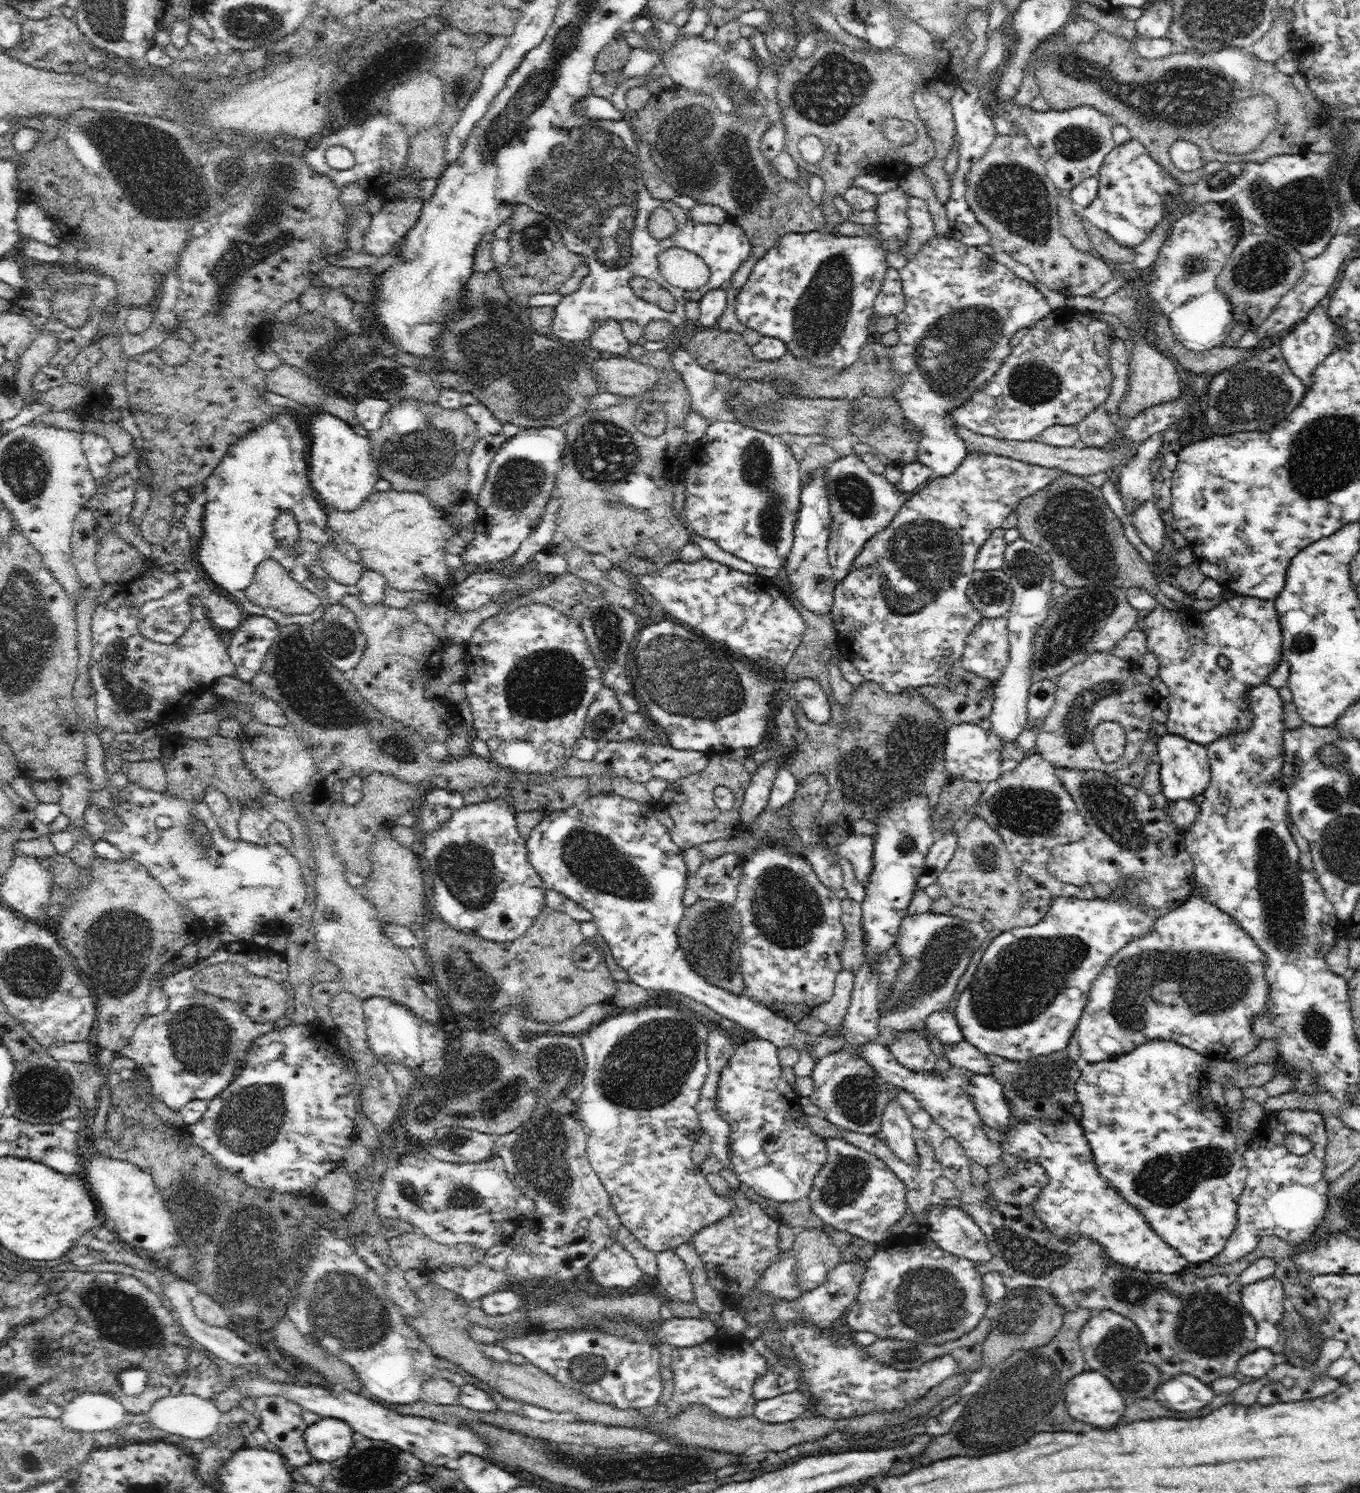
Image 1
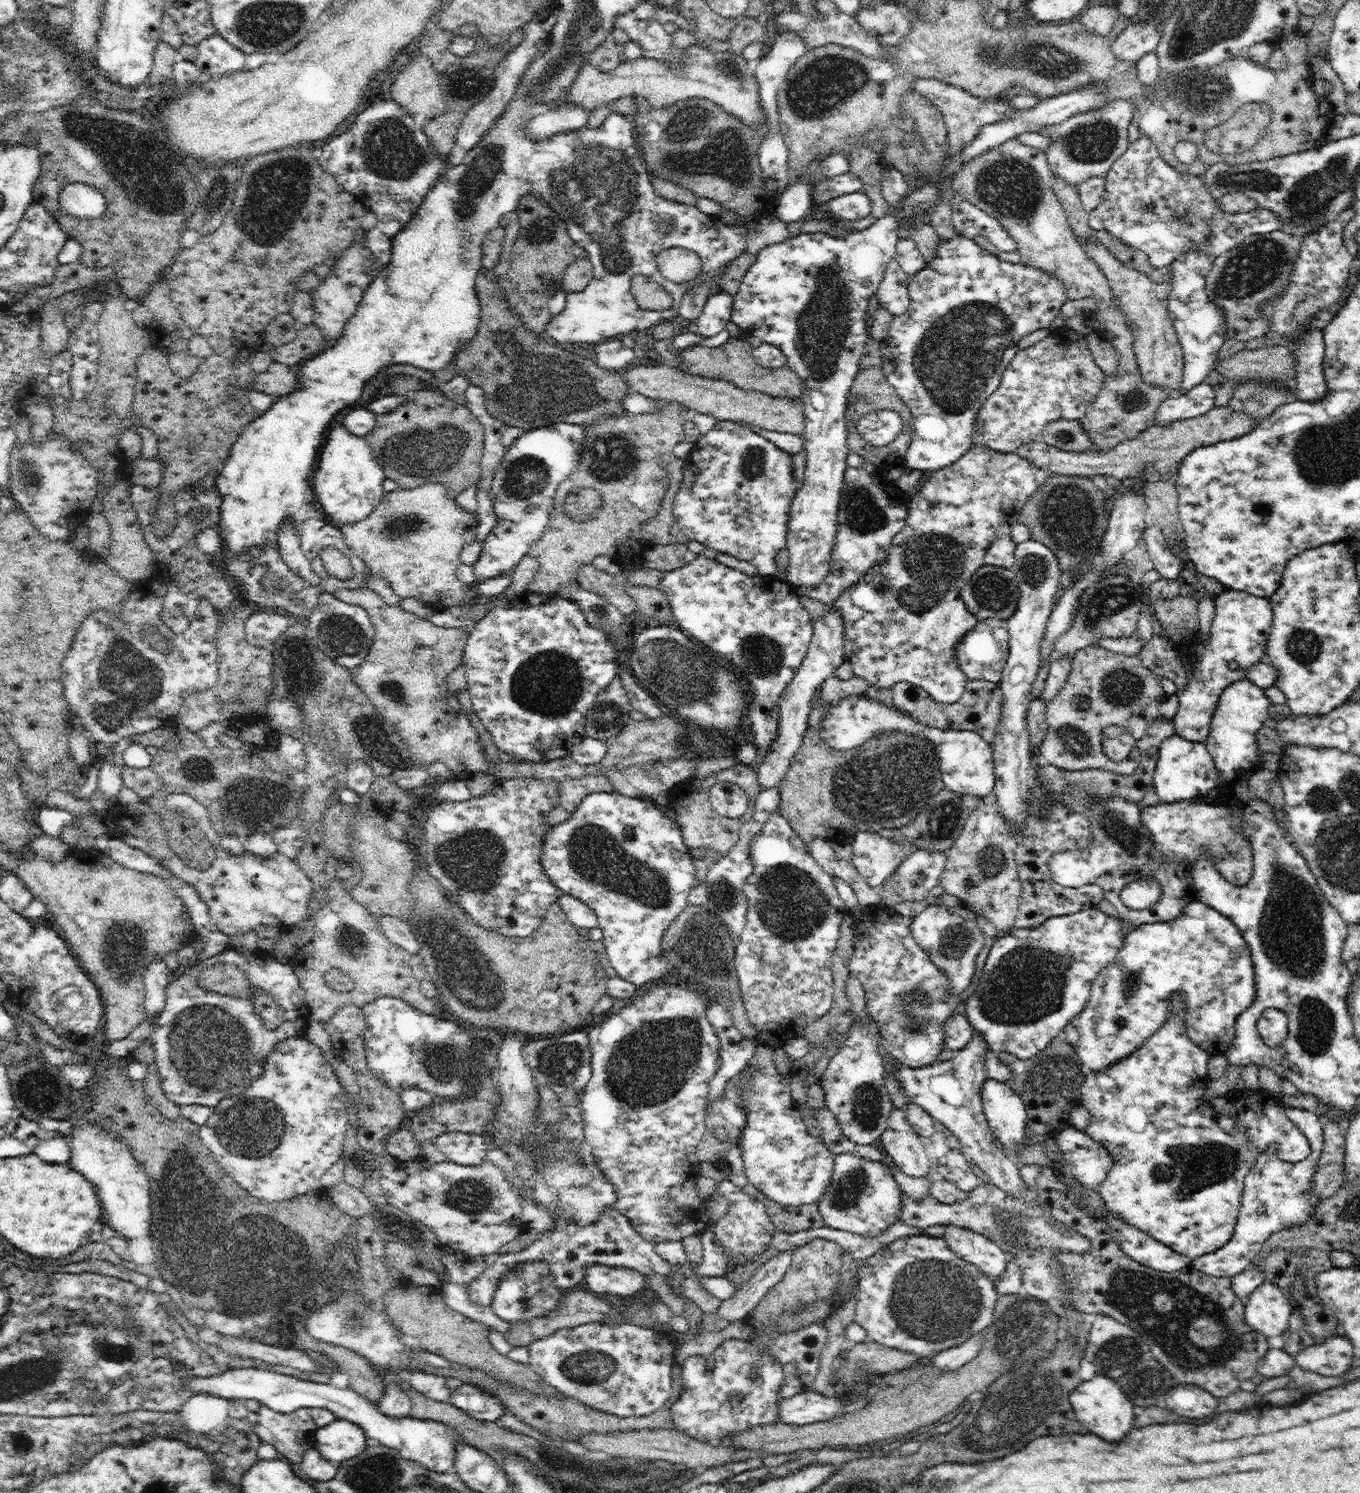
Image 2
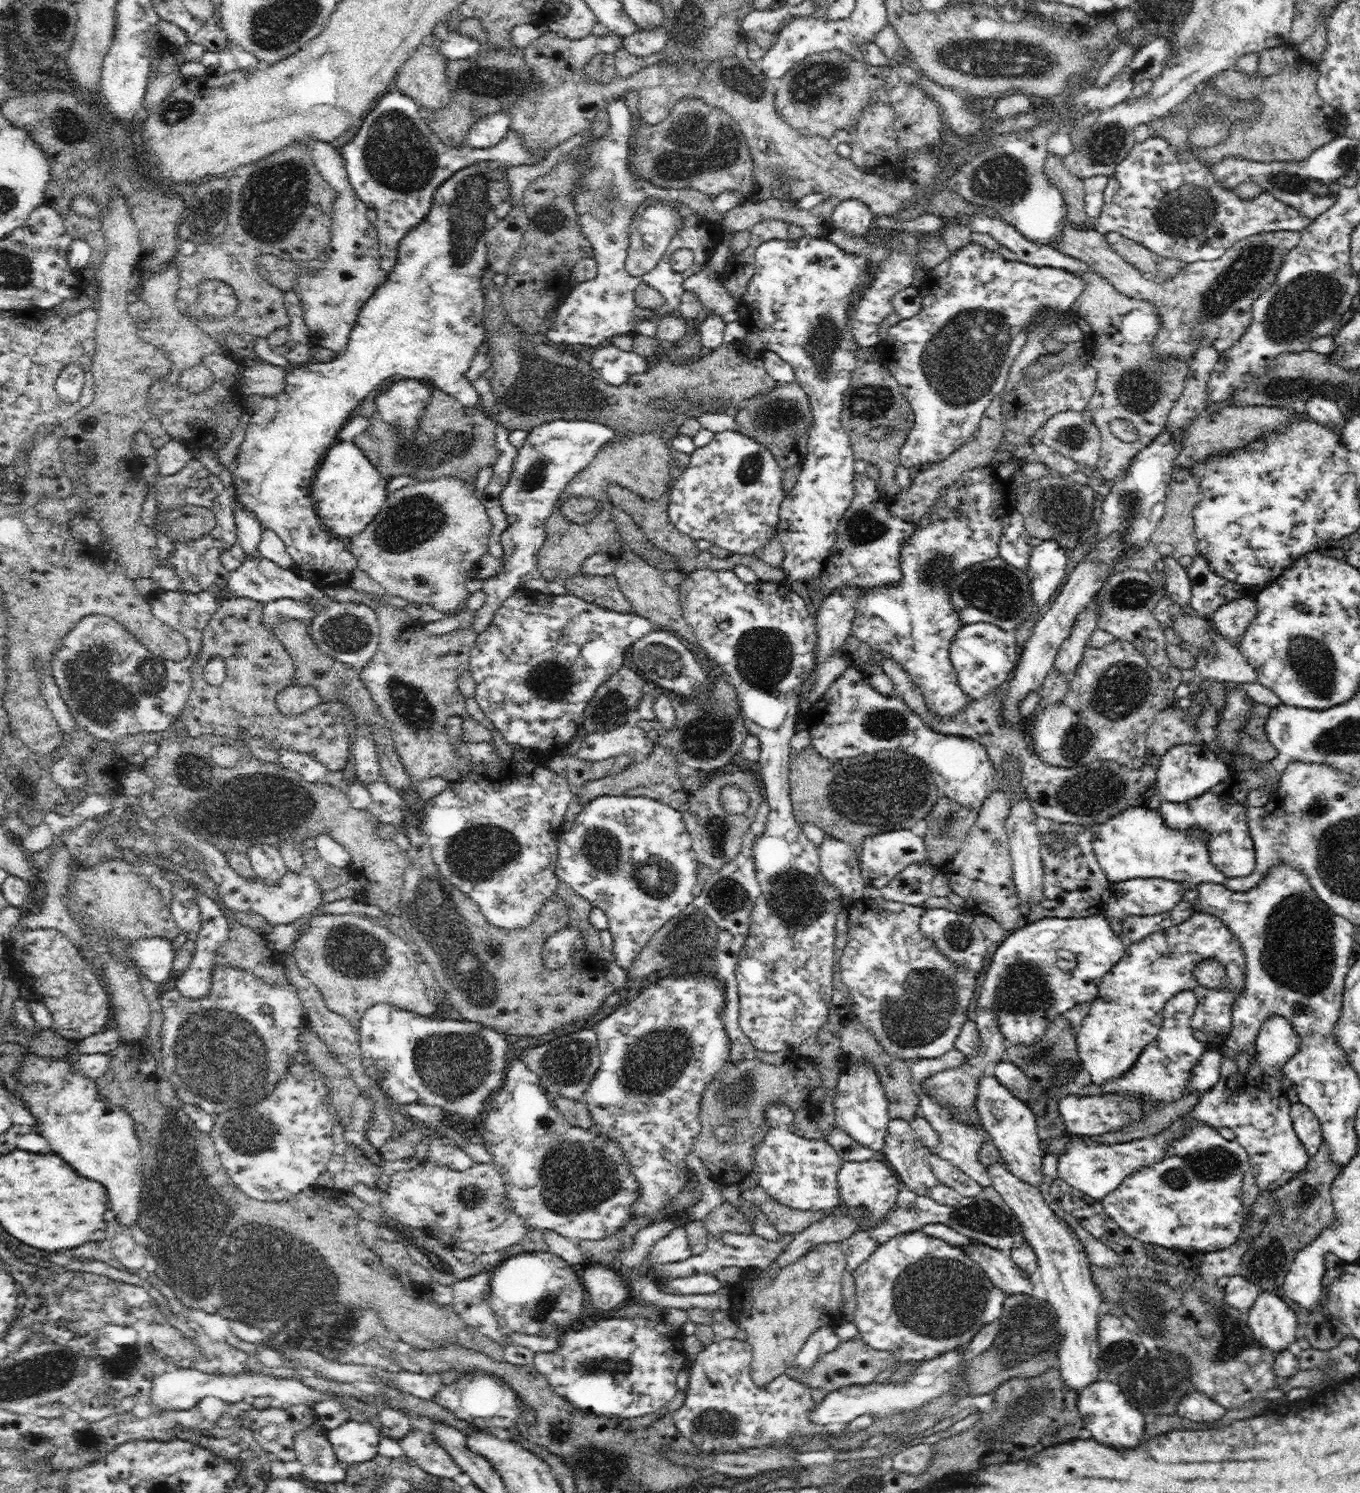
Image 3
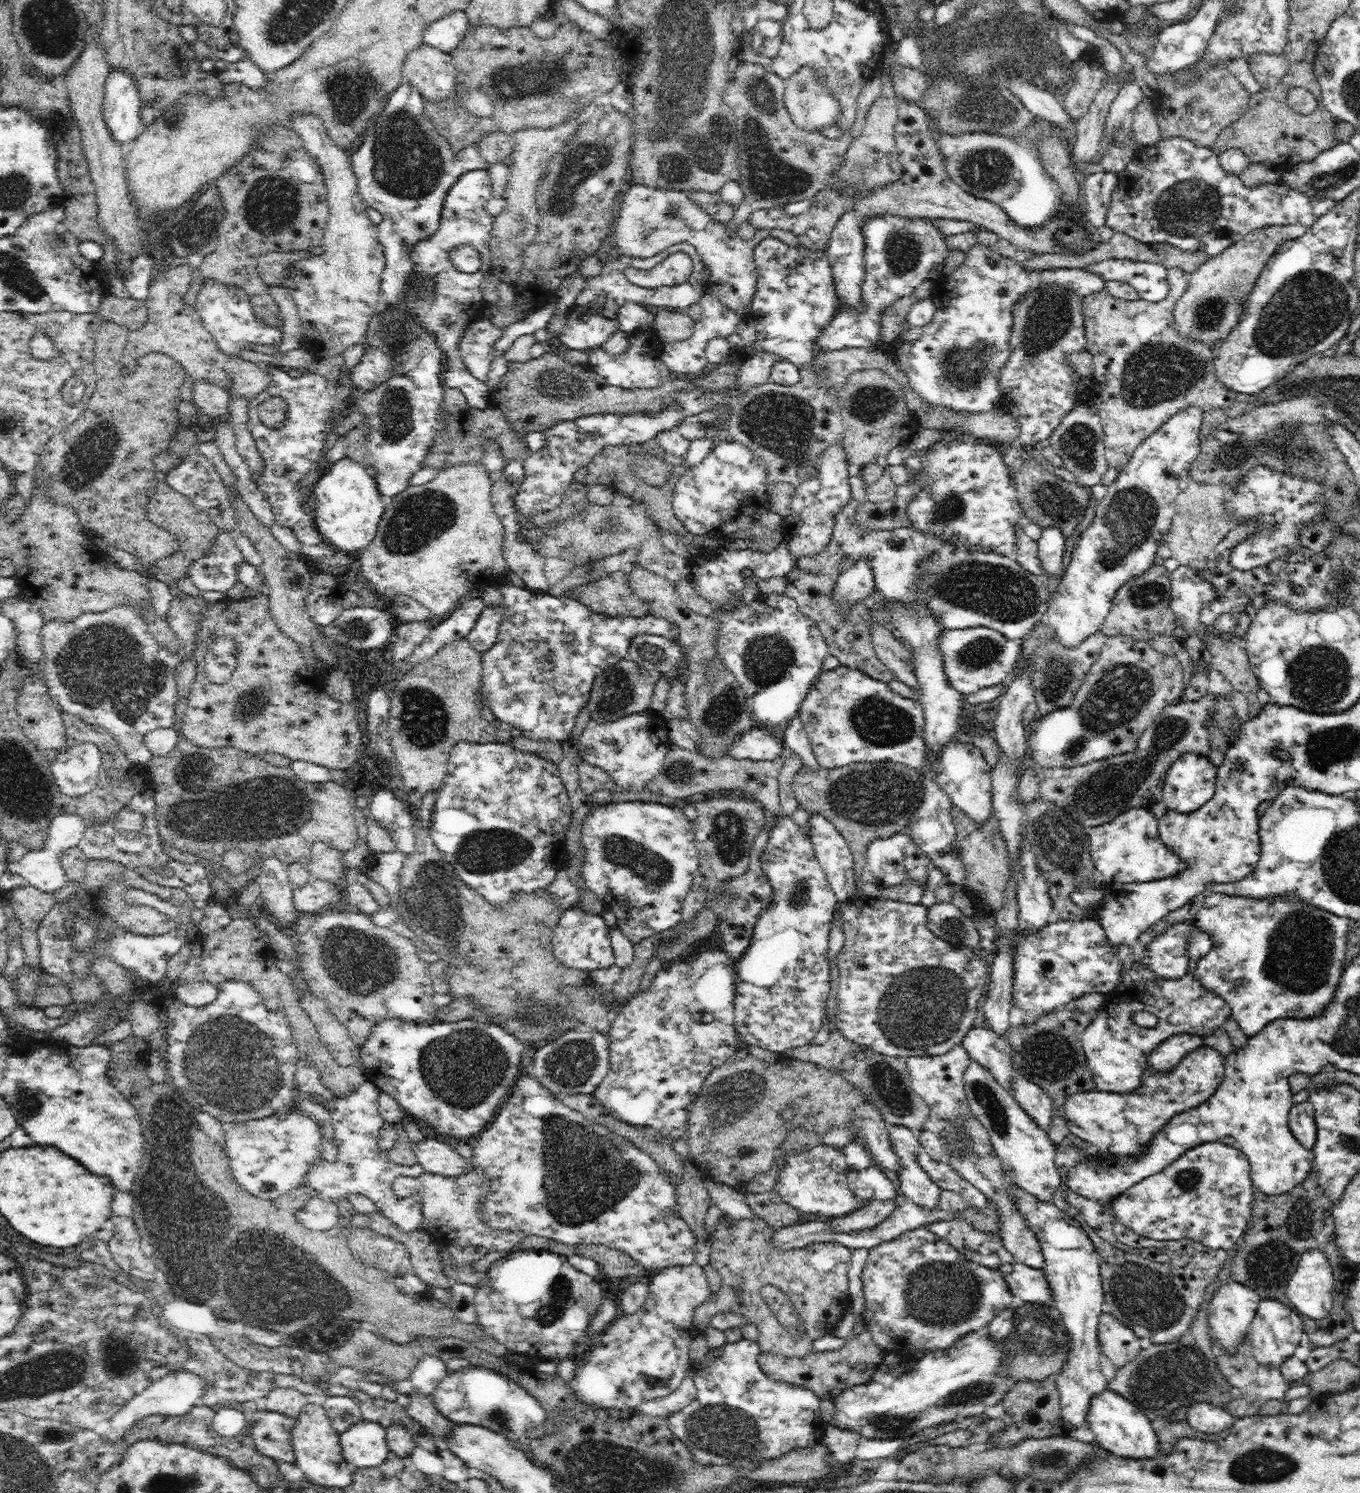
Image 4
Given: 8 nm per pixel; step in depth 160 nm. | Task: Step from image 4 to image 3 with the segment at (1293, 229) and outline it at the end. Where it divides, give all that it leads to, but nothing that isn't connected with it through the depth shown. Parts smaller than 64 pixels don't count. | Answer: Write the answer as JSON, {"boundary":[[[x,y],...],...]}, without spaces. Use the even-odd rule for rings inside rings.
{"boundary":[[[1066,223],[1062,231],[1062,242],[1055,248],[1060,252],[1073,256],[1086,263],[1090,270],[1100,274],[1109,280],[1113,287],[1126,296],[1154,303],[1160,318],[1160,330],[1152,342],[1154,355],[1161,358],[1176,357],[1176,359],[1188,359],[1198,344],[1207,340],[1219,353],[1227,351],[1234,343],[1237,343],[1250,326],[1252,305],[1255,300],[1276,280],[1279,268],[1282,266],[1288,251],[1292,250],[1301,239],[1301,232],[1276,231],[1264,232],[1259,235],[1248,236],[1248,239],[1239,240],[1231,246],[1220,258],[1211,261],[1198,261],[1187,263],[1184,268],[1170,278],[1168,282],[1158,282],[1152,277],[1139,271],[1134,265],[1128,264],[1108,243],[1104,234],[1096,229],[1076,229],[1075,226]]]}

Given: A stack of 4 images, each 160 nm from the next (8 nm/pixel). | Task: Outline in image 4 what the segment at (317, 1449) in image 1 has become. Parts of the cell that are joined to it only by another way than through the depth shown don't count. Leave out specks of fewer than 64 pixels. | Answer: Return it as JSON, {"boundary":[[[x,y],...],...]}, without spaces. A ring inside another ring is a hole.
{"boundary":[[[362,1420],[339,1437],[344,1458],[352,1468],[380,1466],[392,1456],[386,1443],[386,1429],[380,1423]]]}

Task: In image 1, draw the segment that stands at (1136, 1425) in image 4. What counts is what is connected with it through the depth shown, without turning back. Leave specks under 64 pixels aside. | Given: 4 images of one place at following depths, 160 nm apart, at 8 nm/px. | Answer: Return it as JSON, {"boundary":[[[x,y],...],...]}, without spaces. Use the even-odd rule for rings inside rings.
{"boundary":[[[1084,1371],[1074,1376],[1064,1391],[1070,1416],[1102,1430],[1114,1428],[1126,1408],[1124,1397],[1100,1371]]]}

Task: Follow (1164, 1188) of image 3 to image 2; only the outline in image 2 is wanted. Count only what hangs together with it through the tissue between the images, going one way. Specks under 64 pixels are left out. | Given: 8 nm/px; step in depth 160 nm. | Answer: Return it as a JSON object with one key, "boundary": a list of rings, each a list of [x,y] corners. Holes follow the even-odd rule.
{"boundary":[[[1178,991],[1172,995],[1171,1013],[1163,1026],[1150,1038],[1147,1038],[1142,1046],[1132,1052],[1132,1055],[1126,1059],[1098,1072],[1085,1070],[1086,1080],[1084,1080],[1082,1090],[1080,1090],[1082,1092],[1082,1105],[1090,1114],[1090,1124],[1084,1131],[1092,1139],[1100,1142],[1102,1147],[1106,1147],[1110,1157],[1112,1157],[1112,1168],[1110,1168],[1106,1180],[1100,1184],[1098,1189],[1100,1197],[1104,1199],[1106,1208],[1111,1210],[1126,1224],[1149,1234],[1158,1242],[1169,1246],[1173,1251],[1188,1257],[1191,1261],[1222,1248],[1232,1238],[1241,1206],[1240,1200],[1244,1193],[1244,1179],[1250,1170],[1248,1165],[1246,1165],[1246,1160],[1240,1153],[1240,1148],[1234,1141],[1234,1137],[1218,1126],[1218,1116],[1211,1107],[1210,1099],[1203,1097],[1209,1081],[1207,1071],[1209,1058],[1208,1052],[1200,1049],[1186,1033],[1186,1027],[1184,1027],[1184,992]]]}

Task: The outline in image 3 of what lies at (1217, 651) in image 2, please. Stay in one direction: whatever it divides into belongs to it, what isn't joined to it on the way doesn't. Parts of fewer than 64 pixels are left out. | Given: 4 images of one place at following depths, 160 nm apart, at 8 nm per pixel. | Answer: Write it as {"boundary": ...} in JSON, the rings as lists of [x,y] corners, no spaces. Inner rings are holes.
{"boundary":[[[1238,598],[1230,600],[1212,614],[1216,630],[1227,642],[1237,646],[1243,637],[1244,631],[1255,620],[1257,604],[1252,598]]]}

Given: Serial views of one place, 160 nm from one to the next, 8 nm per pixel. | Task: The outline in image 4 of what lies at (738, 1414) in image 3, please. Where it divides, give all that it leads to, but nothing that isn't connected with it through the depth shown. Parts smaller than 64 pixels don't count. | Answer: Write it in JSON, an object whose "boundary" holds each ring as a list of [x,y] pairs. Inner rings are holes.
{"boundary":[[[744,1338],[742,1340],[738,1340],[738,1342],[726,1341],[725,1345],[721,1347],[709,1349],[709,1352],[706,1354],[704,1359],[694,1365],[695,1375],[693,1377],[693,1381],[695,1388],[697,1389],[696,1400],[686,1406],[686,1408],[682,1409],[681,1412],[672,1414],[668,1417],[667,1423],[668,1426],[670,1426],[670,1430],[672,1430],[672,1434],[674,1434],[674,1436],[678,1436],[678,1438],[685,1443],[690,1452],[692,1452],[693,1457],[700,1464],[709,1464],[710,1466],[718,1467],[728,1466],[736,1468],[736,1470],[748,1472],[748,1470],[754,1470],[762,1460],[780,1458],[780,1456],[784,1456],[796,1448],[807,1448],[822,1442],[826,1426],[824,1425],[822,1418],[820,1418],[821,1400],[808,1388],[796,1387],[794,1384],[789,1384],[782,1380],[774,1380],[766,1375],[757,1361],[759,1353],[760,1349],[756,1341]]]}

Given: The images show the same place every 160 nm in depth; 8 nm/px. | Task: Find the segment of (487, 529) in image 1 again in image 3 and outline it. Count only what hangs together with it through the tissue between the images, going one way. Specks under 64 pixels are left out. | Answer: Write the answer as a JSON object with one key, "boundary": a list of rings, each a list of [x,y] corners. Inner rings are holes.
{"boundary":[[[553,420],[535,427],[527,437],[522,448],[518,449],[518,457],[513,463],[511,476],[508,484],[500,494],[500,503],[503,512],[506,514],[507,527],[500,536],[500,545],[504,549],[504,556],[500,560],[504,563],[504,570],[496,576],[484,581],[482,590],[485,592],[485,603],[477,610],[476,616],[471,622],[471,628],[478,635],[488,628],[496,611],[500,608],[502,602],[520,587],[523,578],[528,578],[532,572],[537,569],[536,554],[540,550],[544,540],[546,540],[545,524],[547,518],[556,507],[560,496],[567,488],[568,482],[572,478],[588,467],[600,449],[615,437],[615,431],[607,425],[596,421],[587,420]]]}

